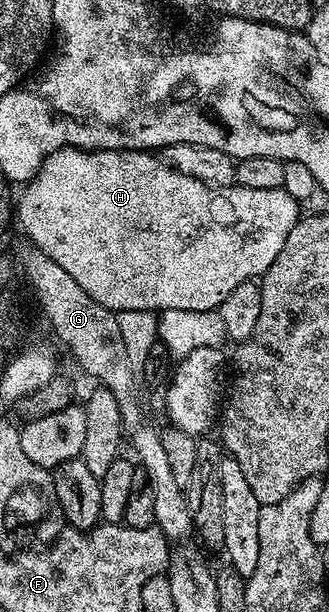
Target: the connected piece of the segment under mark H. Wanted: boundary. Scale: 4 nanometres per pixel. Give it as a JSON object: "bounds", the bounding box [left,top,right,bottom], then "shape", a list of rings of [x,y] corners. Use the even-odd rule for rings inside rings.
{"bounds":[16,149,300,314],"shape":[[[61,149],[44,159],[37,175],[25,182],[23,189],[26,190],[22,198],[16,201],[16,221],[34,240],[31,241],[33,248],[43,249],[52,260],[60,263],[60,267],[64,267],[64,271],[68,271],[68,275],[72,275],[72,279],[76,279],[76,283],[80,283],[80,287],[84,287],[84,291],[88,291],[88,295],[92,295],[92,299],[96,299],[96,303],[113,309],[115,314],[120,311],[161,311],[170,308],[200,312],[217,310],[236,287],[245,281],[261,278],[268,267],[272,267],[276,255],[280,255],[280,247],[284,247],[284,239],[288,239],[292,227],[296,227],[300,220],[300,203],[286,189],[253,189],[237,183],[212,187],[200,179],[184,175],[179,169],[170,168],[153,152],[144,149]]]}

